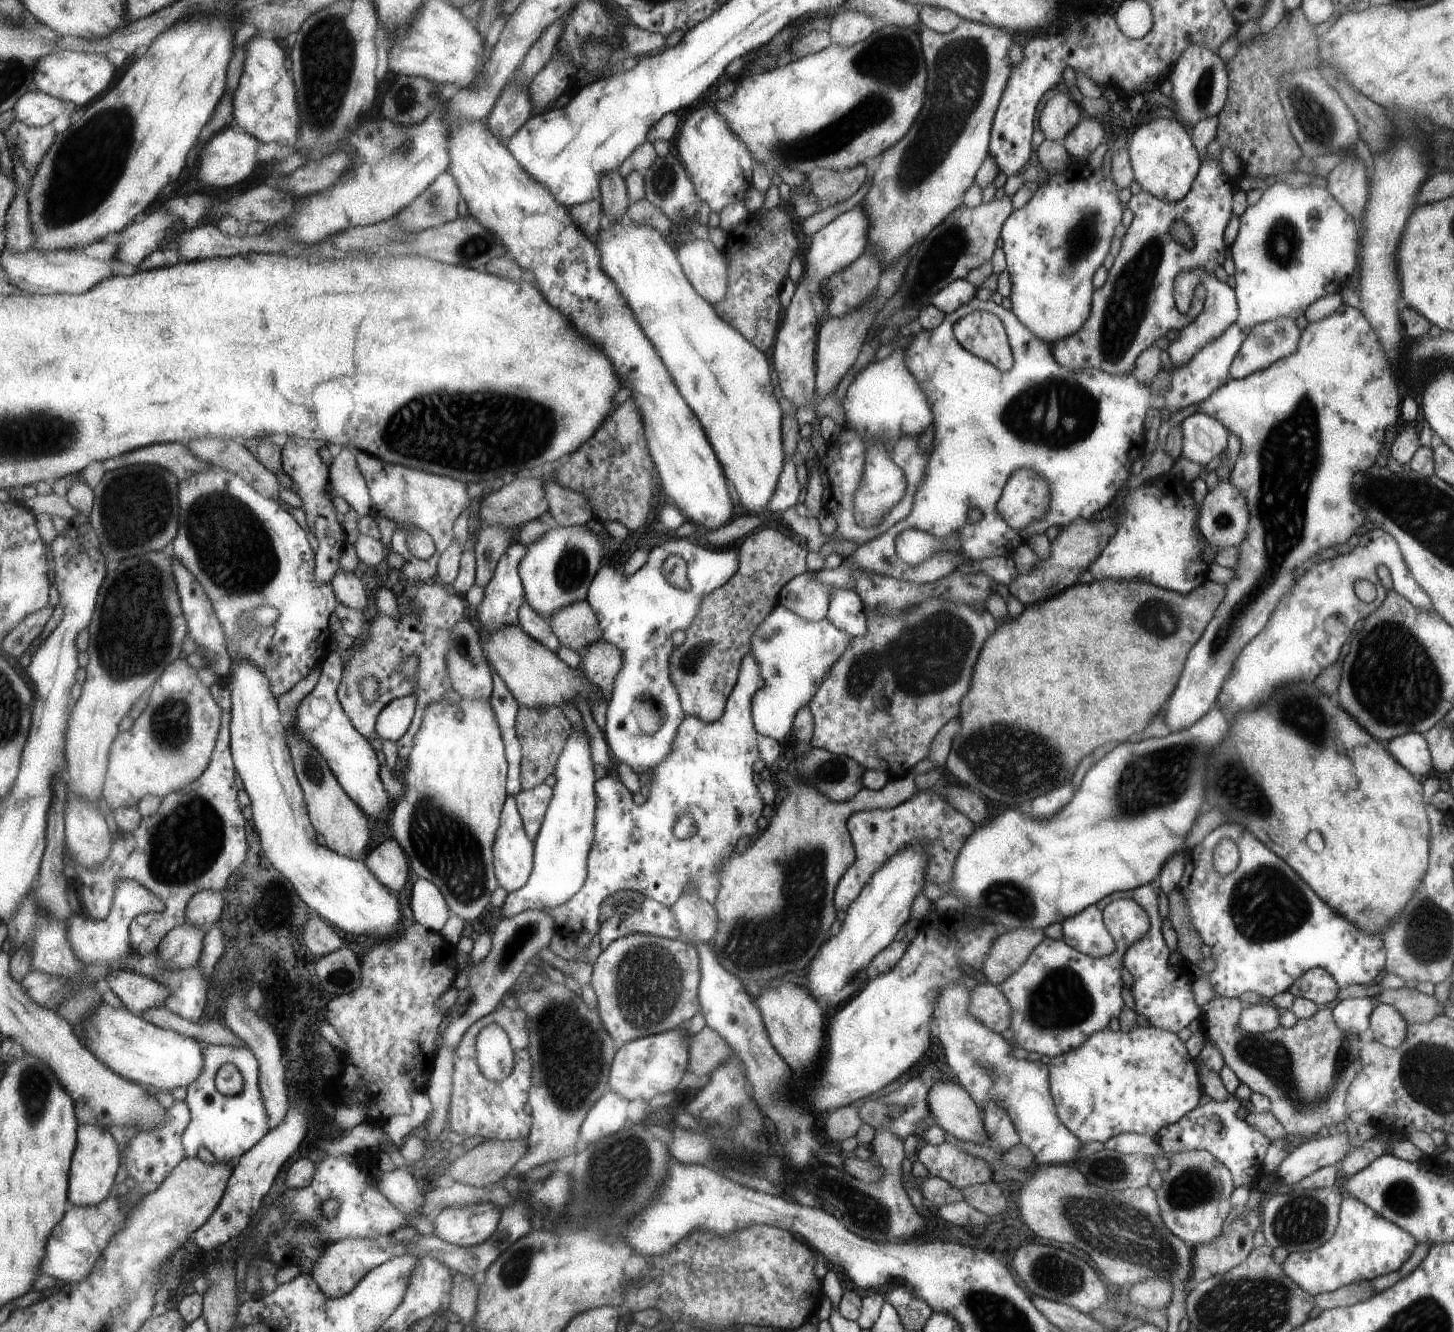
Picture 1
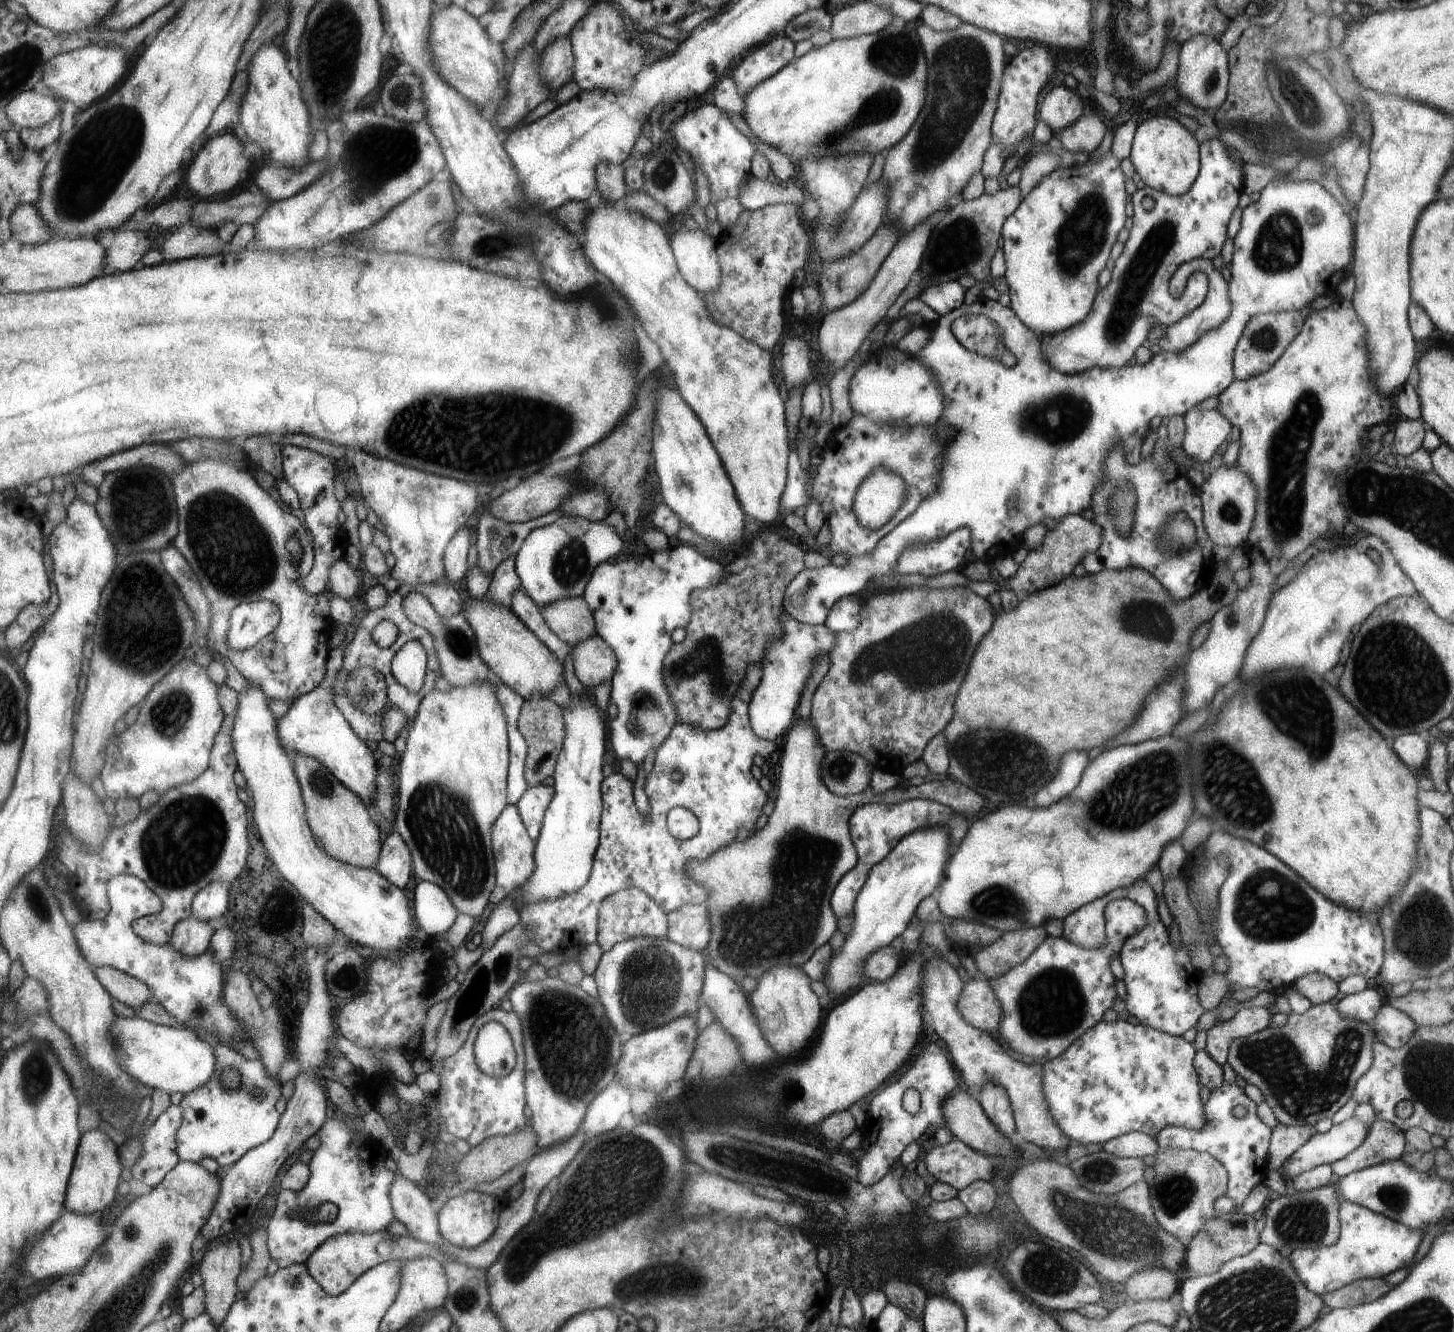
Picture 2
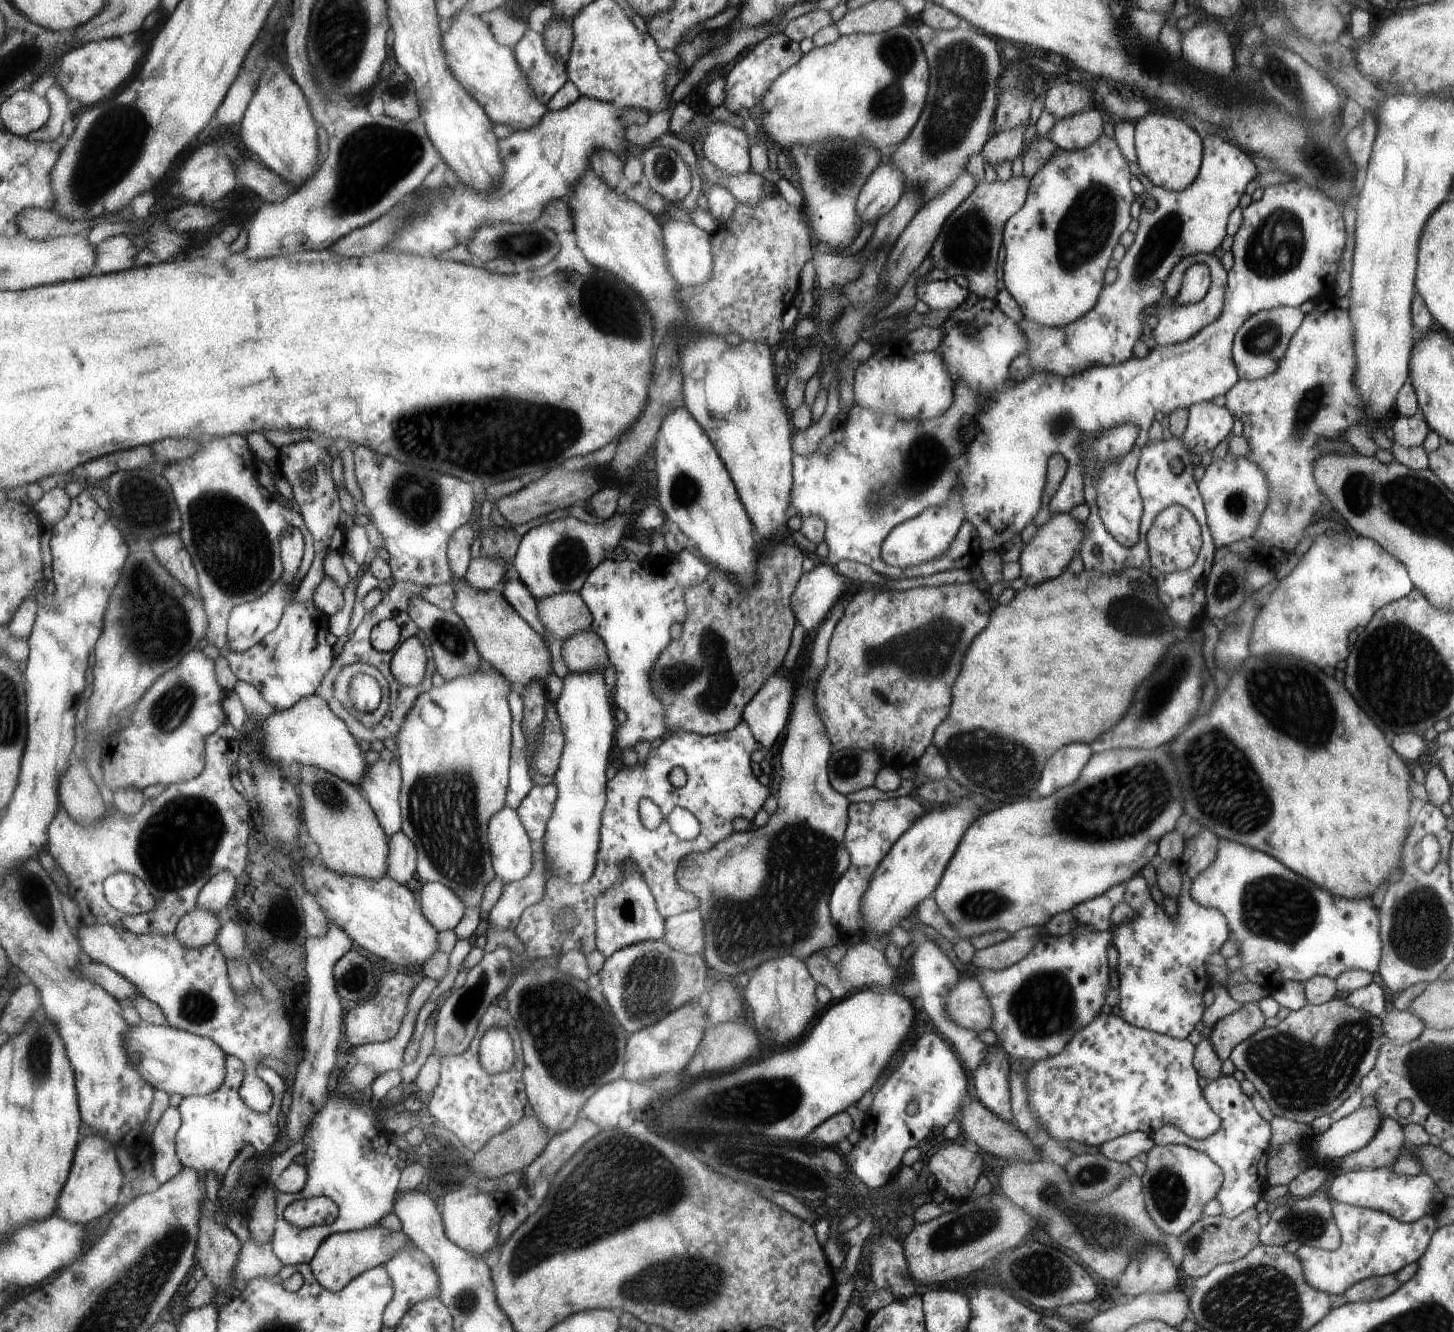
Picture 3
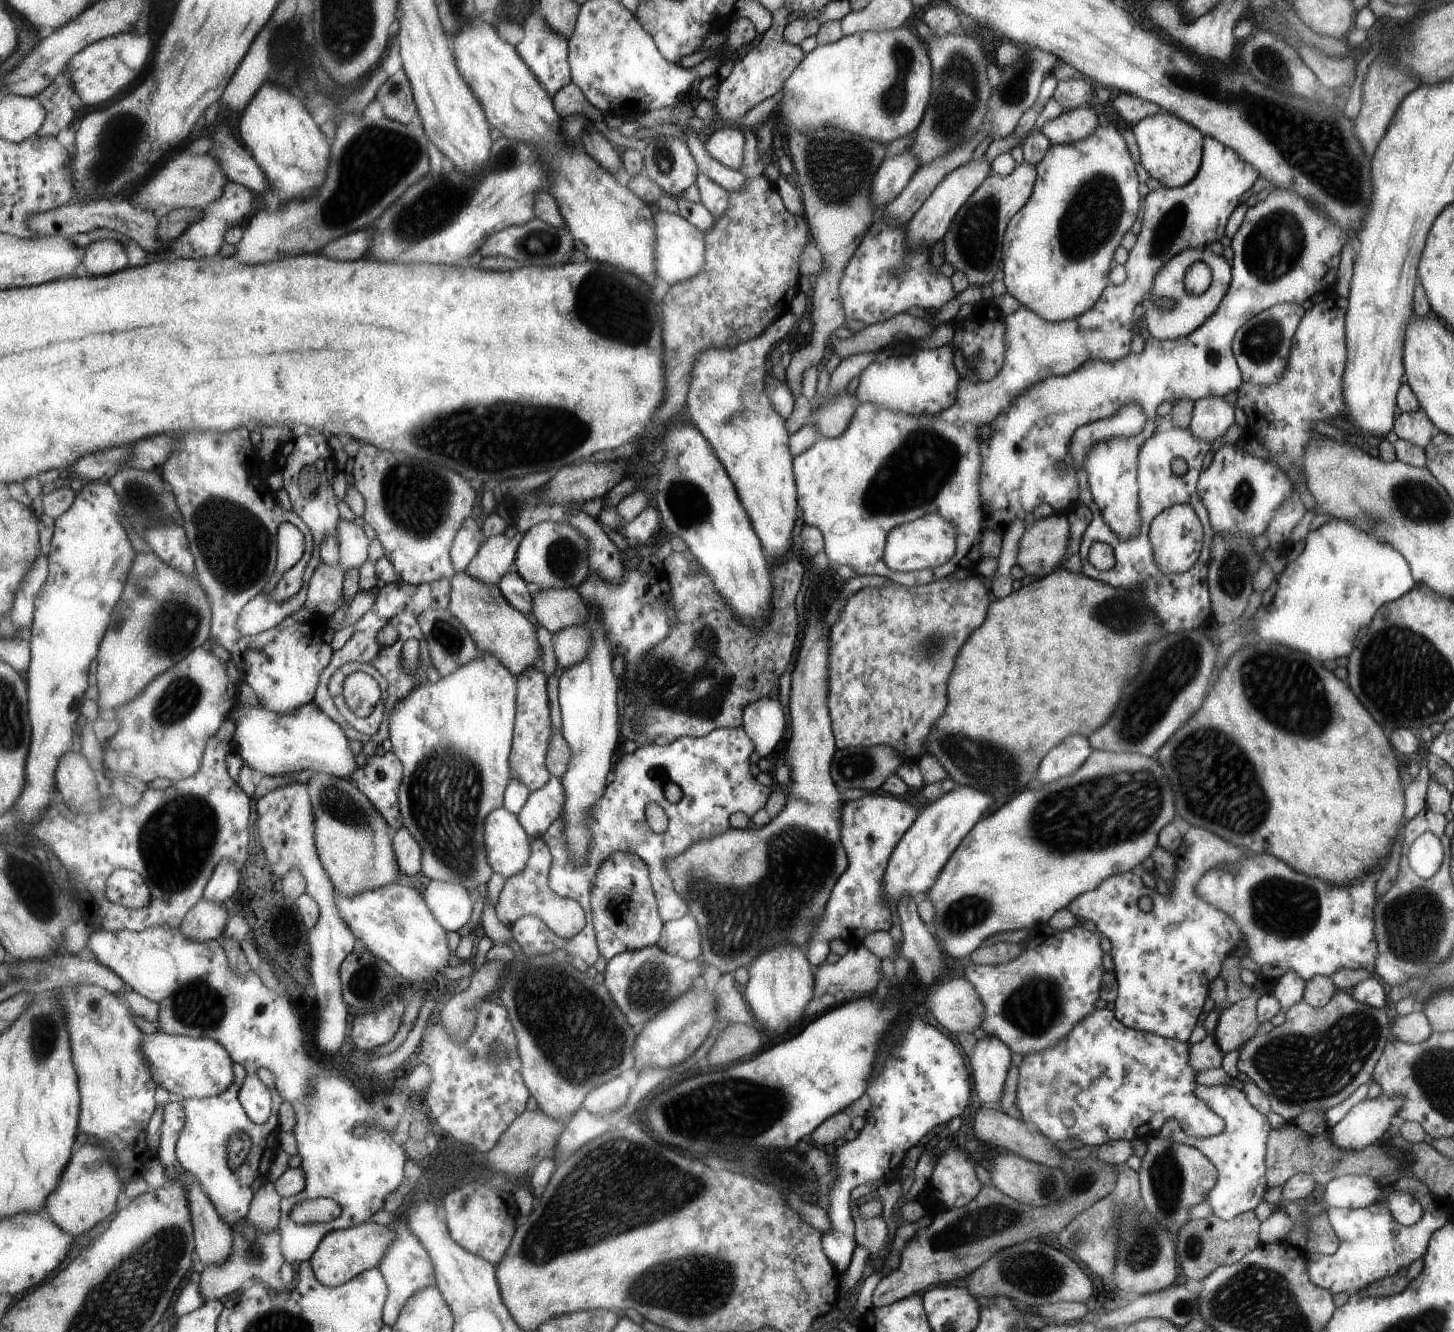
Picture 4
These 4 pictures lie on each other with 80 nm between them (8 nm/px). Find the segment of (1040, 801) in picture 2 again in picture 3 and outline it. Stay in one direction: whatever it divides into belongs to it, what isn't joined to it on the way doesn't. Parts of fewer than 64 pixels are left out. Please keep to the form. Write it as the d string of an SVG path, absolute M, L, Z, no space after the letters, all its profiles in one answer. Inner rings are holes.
M1071 743L1057 749L1042 770L1041 782L1037 782L1037 794L1049 796L1053 790L1071 784L1080 776L1080 770L1091 756L1092 750L1087 743Z

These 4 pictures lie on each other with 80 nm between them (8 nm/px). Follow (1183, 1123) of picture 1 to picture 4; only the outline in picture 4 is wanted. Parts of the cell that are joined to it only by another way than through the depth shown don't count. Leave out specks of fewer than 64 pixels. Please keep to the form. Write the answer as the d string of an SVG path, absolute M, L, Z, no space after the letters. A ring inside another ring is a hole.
M1229 1083L1213 1086L1196 1084L1194 1095L1224 1120L1224 1129L1211 1137L1197 1138L1186 1135L1175 1118L1168 1118L1159 1129L1158 1135L1199 1150L1215 1166L1217 1180L1204 1201L1211 1206L1213 1216L1226 1221L1236 1217L1237 1213L1253 1210L1263 1200L1263 1192L1268 1185L1265 1184L1264 1158L1272 1128L1268 1117L1251 1107L1243 1091L1235 1089Z

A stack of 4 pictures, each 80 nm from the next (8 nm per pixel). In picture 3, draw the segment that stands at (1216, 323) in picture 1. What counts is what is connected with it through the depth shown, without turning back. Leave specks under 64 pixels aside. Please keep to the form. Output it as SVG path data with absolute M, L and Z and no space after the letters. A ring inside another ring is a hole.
M1195 253L1183 257L1181 262L1177 261L1177 266L1173 266L1173 274L1164 280L1164 297L1158 302L1156 308L1157 326L1152 330L1152 338L1157 345L1175 345L1188 341L1197 331L1200 331L1210 322L1220 316L1224 306L1224 294L1227 292L1227 272L1223 270L1217 258L1207 253ZM1203 263L1207 265L1210 272L1210 285L1205 296L1199 302L1193 304L1174 306L1175 296L1180 292L1183 284L1184 273L1189 265Z

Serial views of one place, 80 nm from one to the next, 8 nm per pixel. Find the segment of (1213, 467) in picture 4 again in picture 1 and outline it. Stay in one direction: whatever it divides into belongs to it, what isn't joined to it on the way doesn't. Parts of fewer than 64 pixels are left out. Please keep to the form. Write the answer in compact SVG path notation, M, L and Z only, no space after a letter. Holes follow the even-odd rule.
M1218 479L1213 490L1207 490L1200 508L1200 516L1196 518L1198 532L1202 538L1218 548L1225 546L1237 546L1245 538L1249 510L1247 499L1232 485L1231 479Z

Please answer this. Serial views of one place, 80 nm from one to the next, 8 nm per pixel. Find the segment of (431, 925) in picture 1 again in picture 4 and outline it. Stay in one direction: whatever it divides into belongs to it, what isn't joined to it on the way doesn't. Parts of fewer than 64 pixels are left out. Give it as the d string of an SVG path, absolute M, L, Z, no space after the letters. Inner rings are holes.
M425 881L422 891L426 903L443 928L457 931L469 922L475 901L469 889L445 881Z

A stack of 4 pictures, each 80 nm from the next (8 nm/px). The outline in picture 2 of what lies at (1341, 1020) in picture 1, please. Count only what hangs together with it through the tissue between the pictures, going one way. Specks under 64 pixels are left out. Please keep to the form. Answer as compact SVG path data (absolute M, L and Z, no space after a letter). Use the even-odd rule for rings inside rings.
M1368 986L1357 994L1343 996L1334 1004L1336 1011L1343 1017L1365 1024L1371 1024L1381 1005L1381 998L1377 991Z

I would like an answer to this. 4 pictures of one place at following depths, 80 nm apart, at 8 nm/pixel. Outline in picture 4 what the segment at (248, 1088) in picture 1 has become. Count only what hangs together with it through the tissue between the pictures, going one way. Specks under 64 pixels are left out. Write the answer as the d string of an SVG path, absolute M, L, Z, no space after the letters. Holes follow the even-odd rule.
M239 1063L234 1064L234 1079L227 1090L212 1097L189 1097L181 1099L187 1113L185 1128L178 1140L177 1154L184 1168L190 1170L200 1181L206 1193L215 1203L220 1215L228 1224L247 1218L253 1199L266 1183L267 1173L275 1154L279 1152L279 1108L284 1098L276 1087L276 1078L272 1070L260 1068L259 1078L272 1090L273 1106L269 1120L256 1123L239 1100L239 1090L245 1082L248 1070ZM239 1133L252 1137L252 1151L245 1162L234 1171L229 1164L230 1139Z

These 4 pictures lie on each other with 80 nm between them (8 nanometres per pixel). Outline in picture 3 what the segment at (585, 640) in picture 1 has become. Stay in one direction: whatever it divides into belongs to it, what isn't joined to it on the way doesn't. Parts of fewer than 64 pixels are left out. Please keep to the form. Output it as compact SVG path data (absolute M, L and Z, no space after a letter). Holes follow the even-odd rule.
M580 592L557 593L538 601L540 619L551 635L563 640L583 630L590 630L594 616Z

